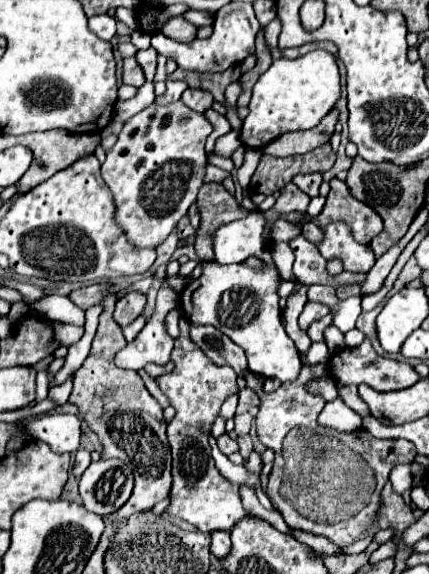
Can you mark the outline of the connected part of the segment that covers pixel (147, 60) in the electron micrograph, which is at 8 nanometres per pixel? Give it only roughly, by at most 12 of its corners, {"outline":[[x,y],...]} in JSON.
{"outline":[[150,47],[138,51],[136,59],[146,75],[152,81],[156,73],[156,53]]}

